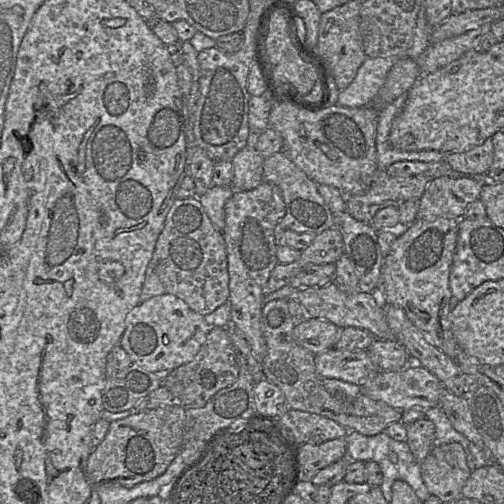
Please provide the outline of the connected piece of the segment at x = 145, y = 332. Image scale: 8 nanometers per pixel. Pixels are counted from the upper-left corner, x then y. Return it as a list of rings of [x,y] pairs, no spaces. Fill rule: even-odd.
[[[162,294],[141,302],[127,314],[119,345],[139,367],[157,375],[167,374],[194,359],[212,328],[183,300]]]

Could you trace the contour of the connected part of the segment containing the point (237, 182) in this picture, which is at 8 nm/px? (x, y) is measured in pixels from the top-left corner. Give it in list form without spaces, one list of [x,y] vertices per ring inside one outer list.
[[[253,141],[234,155],[231,186],[235,191],[252,190],[263,181],[264,160],[254,149]]]

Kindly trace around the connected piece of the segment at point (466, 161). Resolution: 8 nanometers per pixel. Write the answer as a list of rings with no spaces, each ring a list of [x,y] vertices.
[[[491,138],[481,145],[461,153],[451,153],[445,161],[449,167],[457,172],[471,175],[484,175],[490,170],[493,162],[494,147]]]

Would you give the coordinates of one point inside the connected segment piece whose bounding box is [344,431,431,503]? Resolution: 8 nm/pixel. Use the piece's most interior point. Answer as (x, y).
(395, 459)

